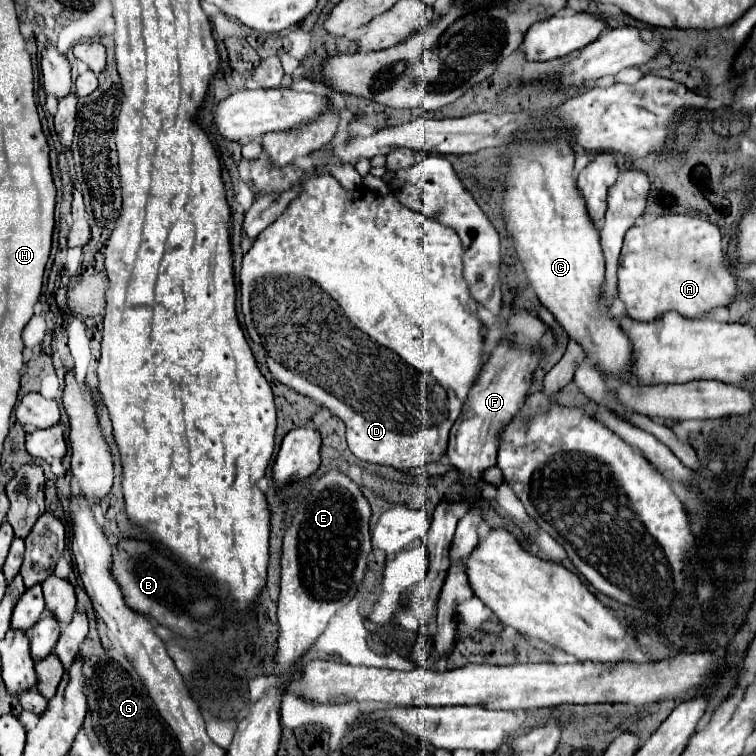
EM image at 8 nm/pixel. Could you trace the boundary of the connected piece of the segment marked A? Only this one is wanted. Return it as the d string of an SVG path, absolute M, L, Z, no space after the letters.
M660 215L646 225L628 229L618 263L618 297L632 319L650 323L668 311L678 311L682 317L696 319L716 307L728 307L734 301L736 291L736 277L732 275L728 255L722 249L720 231L710 221L688 215Z

